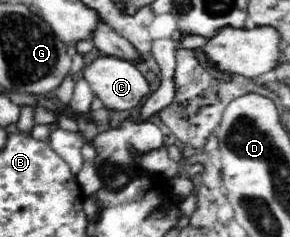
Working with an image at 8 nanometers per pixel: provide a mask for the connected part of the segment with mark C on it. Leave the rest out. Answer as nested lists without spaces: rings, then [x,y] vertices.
[[[96,57],[84,67],[84,79],[110,111],[130,111],[150,95],[146,77],[130,61],[118,57]]]

